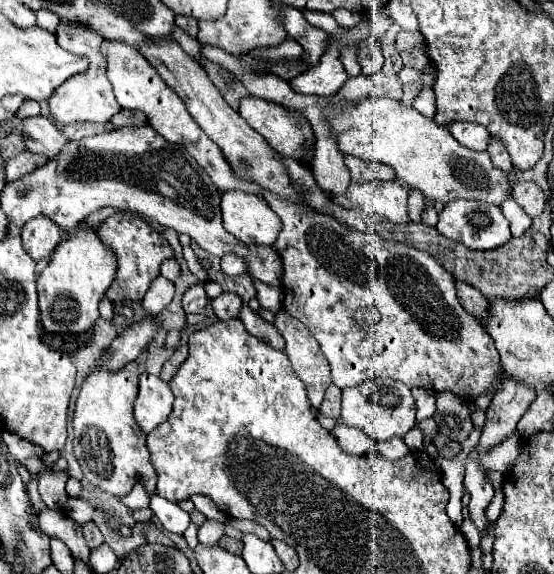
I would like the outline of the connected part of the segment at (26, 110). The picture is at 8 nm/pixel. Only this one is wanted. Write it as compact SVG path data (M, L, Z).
M25 99L23 101L23 105L21 105L21 109L17 111L17 117L33 117L33 115L39 115L39 111L41 111L41 107L39 107L39 103L37 101L33 101L33 99Z

